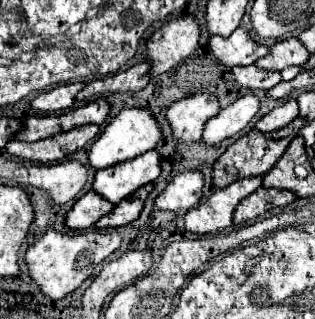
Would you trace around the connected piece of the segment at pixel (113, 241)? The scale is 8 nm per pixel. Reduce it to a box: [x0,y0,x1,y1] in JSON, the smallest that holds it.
[26,229,122,301]

